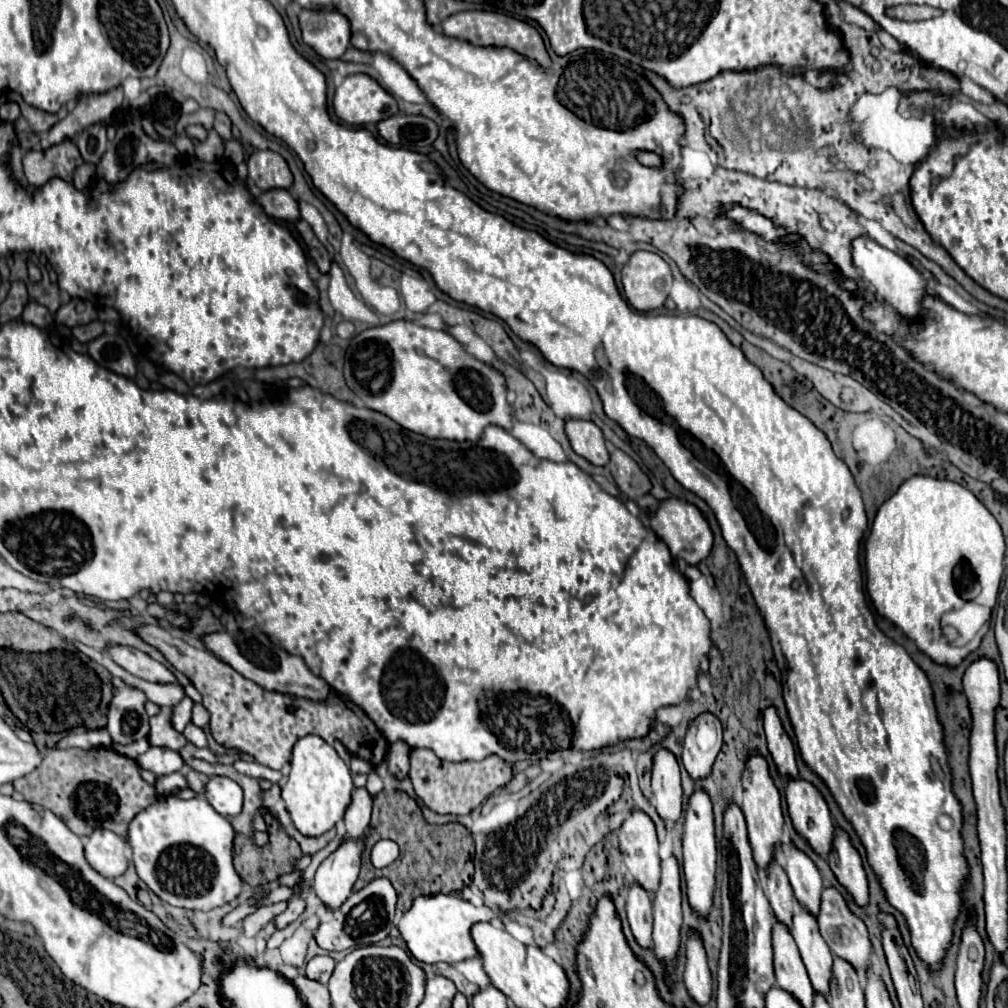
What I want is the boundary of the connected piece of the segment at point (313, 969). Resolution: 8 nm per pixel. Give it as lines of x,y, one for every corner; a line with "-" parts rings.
315,956
307,962
305,966
305,976
315,980
315,982
321,982
321,984
327,984
329,978
331,978
331,972
335,968
335,962
333,958
329,956

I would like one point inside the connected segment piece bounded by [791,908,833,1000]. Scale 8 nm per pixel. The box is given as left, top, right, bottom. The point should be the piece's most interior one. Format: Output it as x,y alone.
818,960

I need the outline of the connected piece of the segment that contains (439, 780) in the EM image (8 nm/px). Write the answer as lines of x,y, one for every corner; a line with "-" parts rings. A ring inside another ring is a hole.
413,748
409,778
417,798
437,814
469,814
481,806
497,788
505,788
513,780
513,768
499,756
487,756
481,762
443,762
433,750

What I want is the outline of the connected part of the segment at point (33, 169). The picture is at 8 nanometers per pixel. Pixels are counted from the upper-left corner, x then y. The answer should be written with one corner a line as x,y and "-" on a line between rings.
65,140
63,144
57,144
51,150
45,152
31,150
23,156
25,178
33,188
45,186
51,178
61,178
65,182
71,182
71,174
75,172
77,166
83,164
83,160
79,152
71,152
67,158
63,158
63,148
75,148
75,144
71,140

